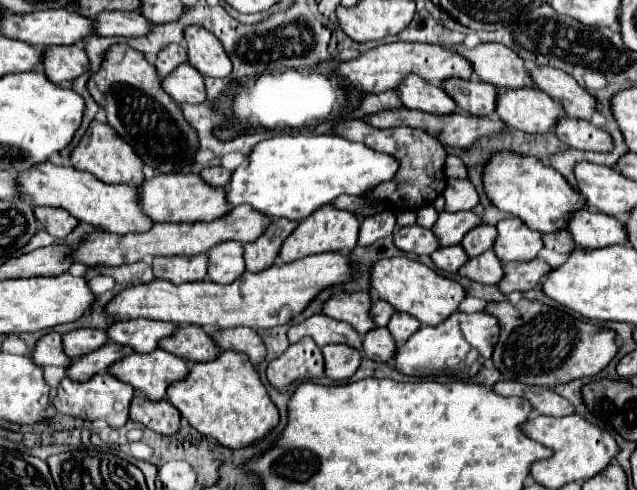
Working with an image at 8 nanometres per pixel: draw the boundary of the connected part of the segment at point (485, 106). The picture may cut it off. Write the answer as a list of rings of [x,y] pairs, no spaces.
[[[452,78],[448,82],[442,82],[444,90],[456,98],[456,104],[460,110],[472,114],[472,116],[490,116],[496,110],[498,100],[498,88],[480,80],[460,80]]]

